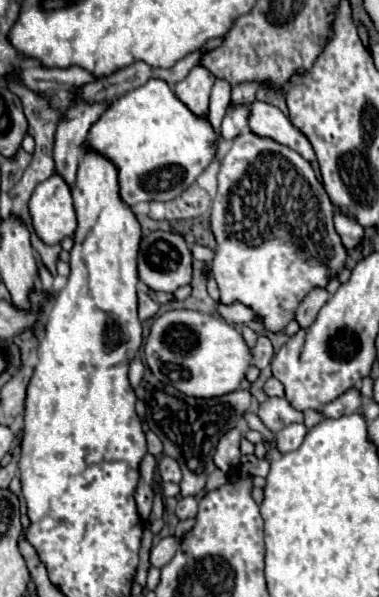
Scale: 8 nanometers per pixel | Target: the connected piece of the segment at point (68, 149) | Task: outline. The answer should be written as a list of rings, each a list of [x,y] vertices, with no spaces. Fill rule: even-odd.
[[[78,102],[72,108],[68,108],[66,118],[62,118],[58,124],[56,144],[54,144],[54,164],[56,164],[56,174],[64,178],[68,188],[72,188],[76,182],[76,170],[80,164],[80,156],[84,154],[82,146],[86,134],[104,110],[106,104]]]

